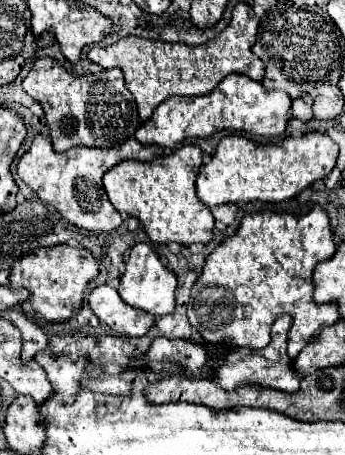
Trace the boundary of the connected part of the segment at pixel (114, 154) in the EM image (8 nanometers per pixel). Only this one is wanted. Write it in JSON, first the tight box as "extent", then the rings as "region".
{"extent":[18,135,160,233],"region":[[[36,135],[26,155],[22,155],[22,159],[18,161],[18,175],[42,199],[44,205],[52,205],[72,225],[88,229],[92,233],[112,233],[122,225],[122,217],[108,201],[108,195],[102,185],[104,173],[126,159],[152,161],[154,157],[160,155],[156,149],[160,147],[142,145],[134,137],[130,137],[120,147],[112,147],[112,149],[76,147],[64,153],[56,153],[52,149],[50,137]]]}

